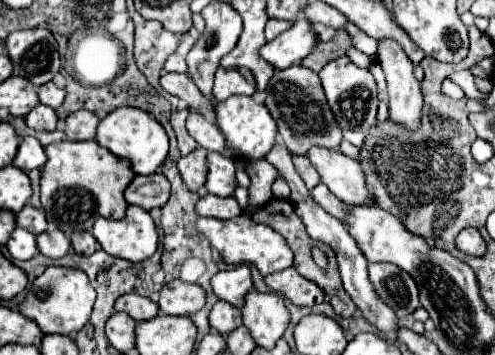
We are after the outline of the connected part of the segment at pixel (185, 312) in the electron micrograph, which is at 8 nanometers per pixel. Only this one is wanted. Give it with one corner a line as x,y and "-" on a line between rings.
170,280
160,290
158,306
164,314
190,316
190,314
198,312
204,304
206,304
206,294
204,294
202,286
198,286
198,284

